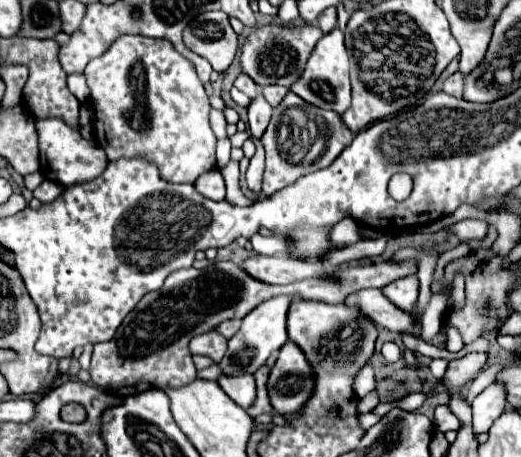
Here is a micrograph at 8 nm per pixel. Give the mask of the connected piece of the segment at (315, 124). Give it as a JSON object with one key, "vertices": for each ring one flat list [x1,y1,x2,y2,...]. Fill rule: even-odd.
{"vertices":[[289,93,281,105,273,109,273,117,269,127,265,129,261,143,265,147,265,175,263,175,263,195,271,195,277,189,293,183,301,175,319,171,335,161,335,157,353,141,351,129,343,123,341,115,335,111,325,111,313,105,307,105,299,95],[315,143,315,163,307,159,309,149]]}

